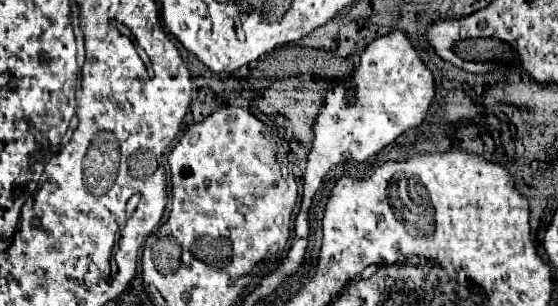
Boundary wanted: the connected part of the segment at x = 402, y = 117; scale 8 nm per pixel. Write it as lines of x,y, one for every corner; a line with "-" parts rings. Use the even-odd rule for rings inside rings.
402,32
380,36
366,46
360,64
350,76
350,86
356,92
354,104
346,104
346,86
334,86
326,92
322,108
312,124
314,142
308,152
308,166
304,172
304,194
300,212
294,220
294,238
308,238
308,208
318,192
322,178
334,166
352,158
364,162
368,156
392,144
402,132
422,124
426,110
434,98
434,78
426,64
420,60
410,40

